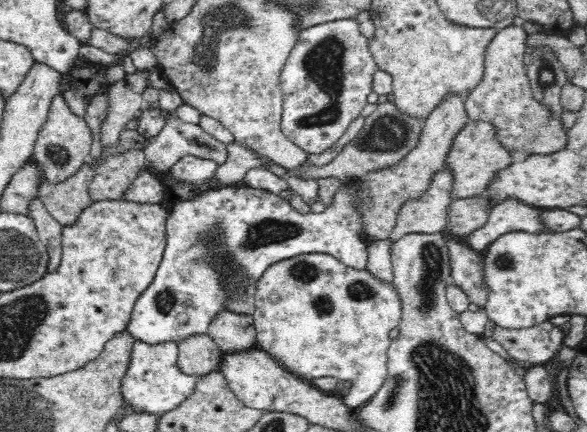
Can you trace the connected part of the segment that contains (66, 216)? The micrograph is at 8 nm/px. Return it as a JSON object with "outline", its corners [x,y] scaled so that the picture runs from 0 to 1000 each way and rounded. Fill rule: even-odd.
{"outline":[[[143,380],[126,407],[102,426],[85,426],[78,417],[65,428],[63,454],[78,479],[80,493],[104,521],[124,516],[145,477],[157,468],[150,449],[153,417],[162,387]]]}

